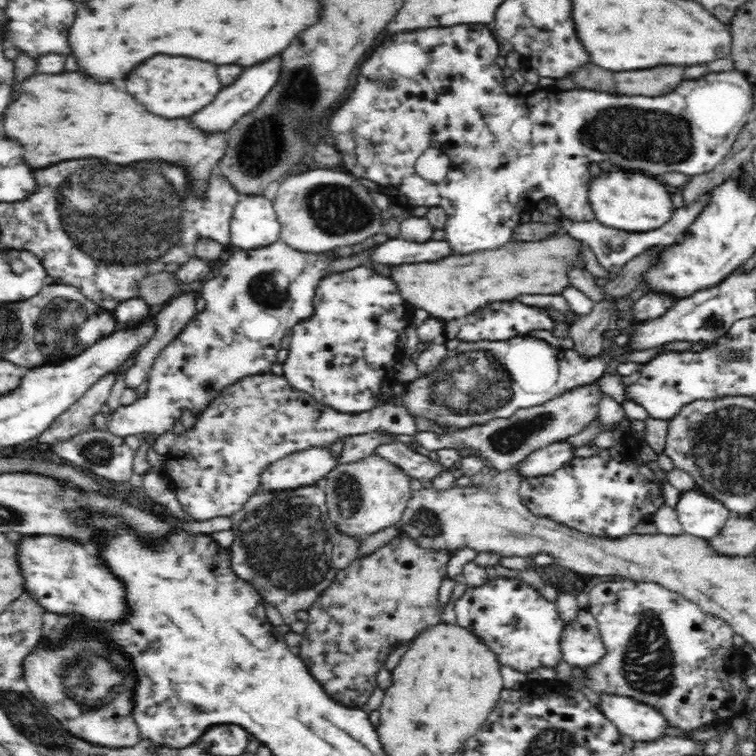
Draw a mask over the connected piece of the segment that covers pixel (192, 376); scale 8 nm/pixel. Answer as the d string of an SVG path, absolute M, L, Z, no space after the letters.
M279 241L275 244L252 250L233 250L232 254L220 266L220 274L203 284L201 298L206 301L205 309L196 313L190 322L158 353L152 366L148 390L139 400L128 406L120 405L114 412L106 415L108 430L116 436L146 434L162 436L170 432L174 424L182 418L184 412L200 414L230 385L244 377L272 373L272 366L277 362L280 342L291 334L293 326L310 318L314 313L313 301L316 290L323 278L330 275L330 264L340 256L336 252L308 253L301 252Z

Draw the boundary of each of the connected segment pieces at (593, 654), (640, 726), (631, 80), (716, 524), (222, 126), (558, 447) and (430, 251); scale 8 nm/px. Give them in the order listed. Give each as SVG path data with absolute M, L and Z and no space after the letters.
M581 610L574 622L565 625L559 643L563 659L583 670L596 666L606 654L597 622L587 610Z
M602 691L598 693L598 708L607 720L632 741L652 742L664 736L668 725L652 707L634 698Z
M656 66L644 70L630 72L614 72L616 94L632 96L632 94L668 94L682 80L686 66Z
M697 488L680 493L676 513L688 534L704 538L718 534L728 517L734 515L720 499L714 500Z
M278 58L268 60L268 62L260 62L260 64L244 70L240 74L240 78L234 84L222 88L218 92L218 96L208 106L204 106L204 110L188 116L188 124L194 126L194 128L200 128L200 132L204 132L204 134L224 132L226 128L230 128L230 124L234 124L240 116L244 116L252 106L256 106L261 98L271 89L271 86L274 86L279 75L279 68L276 68L276 66L278 66Z
M567 439L557 440L533 450L522 462L518 463L522 478L552 474L555 470L574 460L576 448Z
M388 240L373 248L374 262L382 264L400 264L400 262L430 262L448 258L454 254L454 248L446 240L430 240L424 244L404 242L404 240Z

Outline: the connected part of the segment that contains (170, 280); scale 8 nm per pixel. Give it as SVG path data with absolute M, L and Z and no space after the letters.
M158 272L143 278L139 286L139 298L148 304L151 314L161 308L179 294L178 281L173 273Z

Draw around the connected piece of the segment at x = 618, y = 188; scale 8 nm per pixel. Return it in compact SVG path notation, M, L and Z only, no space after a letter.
M602 172L592 177L588 188L588 200L594 209L596 218L614 228L627 232L642 233L662 228L674 216L676 206L672 202L672 195L660 177L648 176L643 173Z

